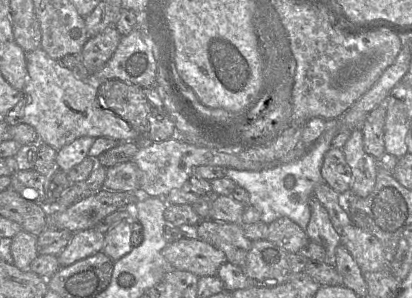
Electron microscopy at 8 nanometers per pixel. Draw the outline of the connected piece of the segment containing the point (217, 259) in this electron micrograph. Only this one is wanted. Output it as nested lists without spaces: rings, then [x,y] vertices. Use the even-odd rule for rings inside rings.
[[[192,238],[167,244],[162,255],[172,269],[190,272],[199,278],[217,275],[220,266],[227,262],[223,251]]]

